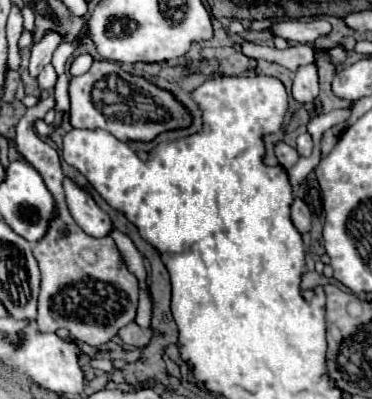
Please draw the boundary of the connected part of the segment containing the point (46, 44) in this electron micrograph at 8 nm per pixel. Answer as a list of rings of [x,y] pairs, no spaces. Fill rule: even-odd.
[[[51,30],[51,32],[45,34],[45,38],[41,42],[33,44],[31,60],[29,60],[29,74],[31,74],[31,78],[37,78],[37,74],[43,70],[43,66],[51,62],[53,50],[59,46],[59,40],[61,40],[61,34],[57,30]]]

